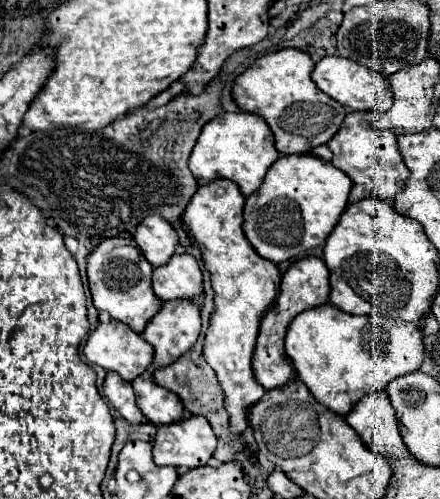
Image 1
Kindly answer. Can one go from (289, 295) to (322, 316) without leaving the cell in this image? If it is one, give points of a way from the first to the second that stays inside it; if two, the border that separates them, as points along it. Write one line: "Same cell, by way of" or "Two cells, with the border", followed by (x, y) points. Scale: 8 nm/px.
Two cells, with the border (293, 362), (286, 354), (285, 349), (285, 337), (288, 326), (304, 310), (317, 308), (322, 306), (322, 304), (327, 304), (329, 301)

